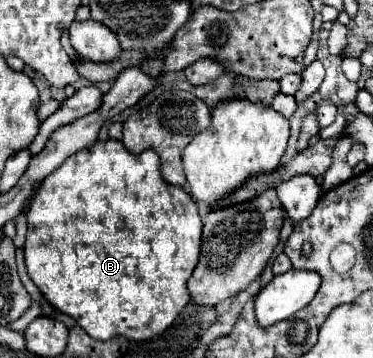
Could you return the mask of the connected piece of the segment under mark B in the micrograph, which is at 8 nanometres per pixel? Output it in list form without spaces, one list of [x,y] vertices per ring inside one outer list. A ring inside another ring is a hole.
[[[97,141],[43,179],[27,211],[25,265],[43,297],[73,317],[93,339],[107,341],[121,335],[129,341],[145,341],[163,333],[189,303],[187,279],[199,259],[201,227],[191,195],[161,177],[155,151],[131,155],[121,141]]]

